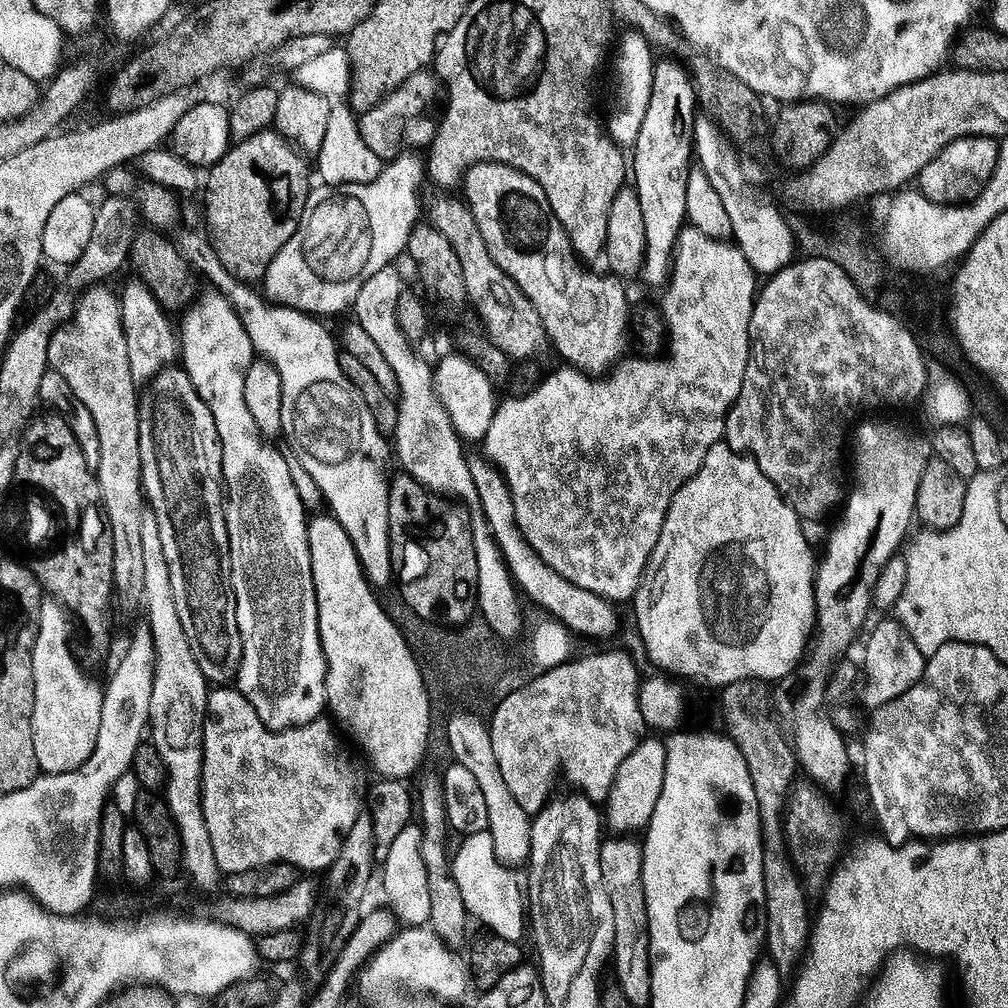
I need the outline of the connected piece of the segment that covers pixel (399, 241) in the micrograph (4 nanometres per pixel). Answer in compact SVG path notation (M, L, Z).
M403 152L395 157L395 159L387 161L379 172L378 178L370 181L369 183L348 183L348 184L336 184L325 185L318 184L309 189L306 204L302 210L302 217L298 222L298 229L294 230L294 234L290 236L288 242L282 249L278 250L278 254L274 256L274 260L270 262L270 266L267 267L266 274L262 281L262 294L269 303L279 307L298 309L299 312L305 312L308 315L315 316L330 316L336 314L345 309L347 311L352 304L356 301L358 292L362 288L363 282L369 278L370 274L376 274L378 270L387 267L399 253L402 254L406 250L406 244L409 240L409 236L414 226L419 221L422 214L422 200L418 190L421 182L424 182L424 175L426 168L423 159L414 152Z

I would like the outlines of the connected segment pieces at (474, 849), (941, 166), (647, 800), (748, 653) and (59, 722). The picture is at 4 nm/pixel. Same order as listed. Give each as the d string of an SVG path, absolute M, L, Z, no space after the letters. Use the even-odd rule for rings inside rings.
M487 829L465 835L457 852L453 853L450 863L452 877L462 894L463 904L469 915L484 922L487 929L499 937L518 942L526 934L526 900L524 890L507 865L500 863L494 854L494 842Z
M963 136L950 146L942 146L930 162L920 171L918 189L922 195L934 203L959 205L976 197L991 175L994 174L999 143L990 136Z
M648 736L629 747L626 758L618 766L608 790L602 816L612 830L624 834L636 834L647 829L650 818L654 816L654 806L658 794L662 794L662 778L666 774L666 744L663 739ZM608 804L608 805L607 805ZM640 828L640 829L639 829Z
M721 442L710 446L710 450L706 450L706 458L702 458L702 466L698 471L689 478L678 490L678 494L674 494L674 498L670 502L670 510L666 510L666 518L662 522L662 534L660 540L656 544L656 550L654 553L655 559L658 561L664 560L660 564L660 585L656 588L656 593L653 594L652 600L648 597L647 587L640 587L636 592L634 605L636 604L636 628L640 631L640 640L644 643L644 648L648 651L648 656L657 664L660 668L665 668L668 672L677 672L680 676L689 676L692 680L701 680L704 684L736 684L739 680L752 680L750 682L780 682L783 676L791 674L795 668L803 661L806 655L806 649L810 644L810 637L814 631L814 625L816 622L816 603L814 602L814 590L812 589L812 581L816 575L817 561L812 560L812 552L814 552L813 545L806 542L806 539L802 536L800 527L801 516L794 511L787 502L780 496L779 490L774 486L774 482L770 482L770 478L766 478L766 474L762 474L762 470L758 466L758 462L754 462L751 456L736 452L726 442Z
M44 598L36 616L36 641L32 647L34 662L34 710L32 733L34 754L41 773L72 772L94 750L98 722L102 714L105 689L84 673L68 645L68 616L60 601Z

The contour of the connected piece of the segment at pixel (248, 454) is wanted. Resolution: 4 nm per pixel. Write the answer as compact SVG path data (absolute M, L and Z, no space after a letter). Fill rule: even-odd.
M201 291L183 313L184 321L178 324L178 348L182 360L184 356L184 371L194 382L206 406L210 406L210 414L214 414L214 426L218 426L218 438L222 446L222 487L226 538L230 550L230 582L234 590L238 634L242 642L240 665L234 684L246 702L254 706L265 726L275 729L296 728L317 719L326 708L324 651L320 649L318 602L314 594L314 574L310 570L309 517L302 498L298 498L298 490L294 490L288 456L271 448L273 445L260 435L243 398L244 376L254 361L250 338L230 301L220 292L207 291Z

